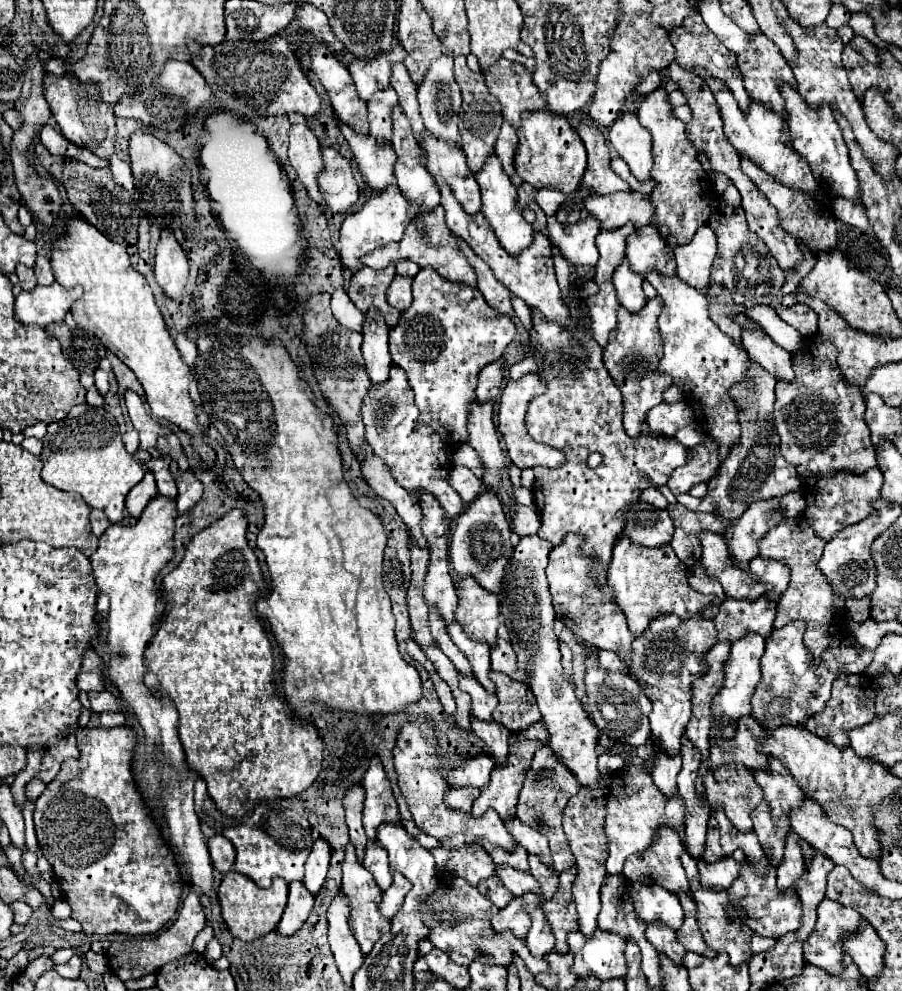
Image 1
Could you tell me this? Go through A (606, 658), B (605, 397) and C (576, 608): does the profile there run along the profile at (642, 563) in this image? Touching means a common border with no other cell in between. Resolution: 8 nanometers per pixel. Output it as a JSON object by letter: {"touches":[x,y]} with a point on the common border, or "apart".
{"A":"apart","B":{"touches":[612,551]},"C":{"touches":[617,607]}}

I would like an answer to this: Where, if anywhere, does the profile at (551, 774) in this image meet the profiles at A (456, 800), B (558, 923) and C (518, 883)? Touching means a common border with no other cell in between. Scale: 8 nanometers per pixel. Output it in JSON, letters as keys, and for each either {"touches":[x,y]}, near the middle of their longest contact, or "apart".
{"A":"apart","B":{"touches":[566,870]},"C":"apart"}

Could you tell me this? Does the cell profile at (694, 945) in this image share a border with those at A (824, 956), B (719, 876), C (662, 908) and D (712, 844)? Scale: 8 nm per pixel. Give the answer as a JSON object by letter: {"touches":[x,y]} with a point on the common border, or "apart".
{"A":"apart","B":"apart","C":{"touches":[683,913]},"D":"apart"}

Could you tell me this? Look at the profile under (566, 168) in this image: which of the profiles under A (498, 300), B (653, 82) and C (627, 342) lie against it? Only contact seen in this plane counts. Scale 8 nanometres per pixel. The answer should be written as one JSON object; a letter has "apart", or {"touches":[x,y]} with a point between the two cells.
{"A":"apart","B":"apart","C":"apart"}

